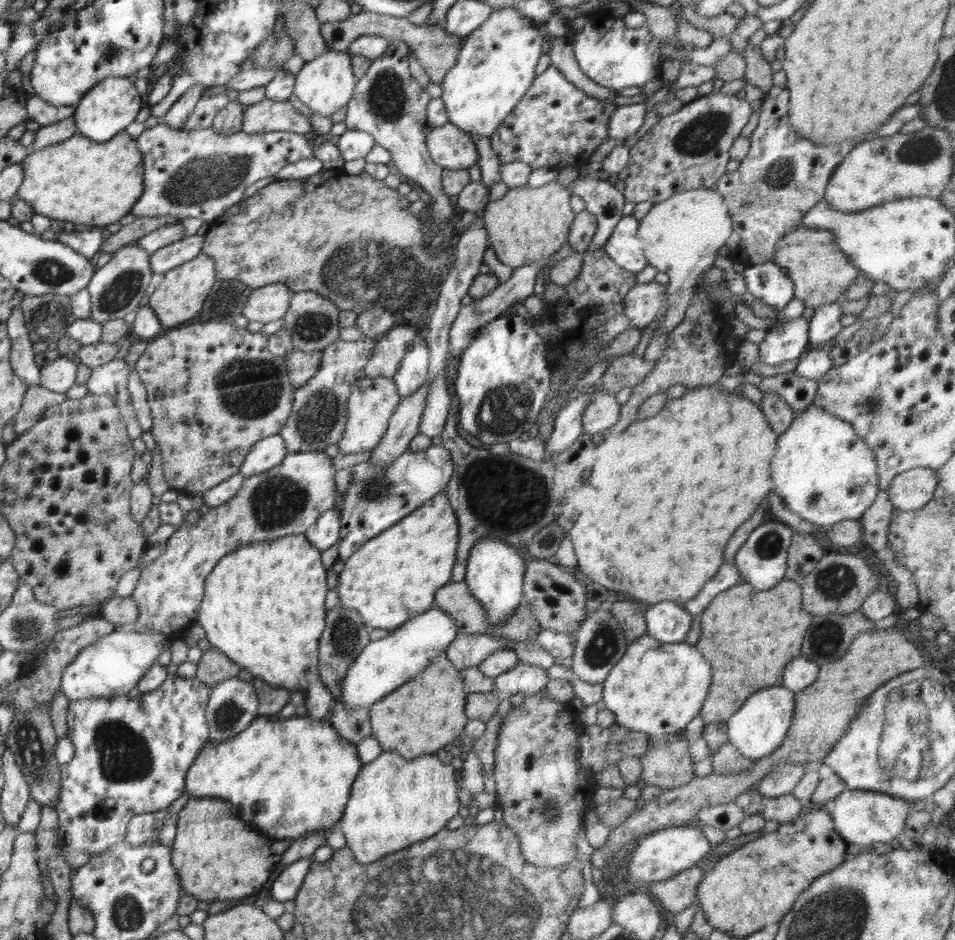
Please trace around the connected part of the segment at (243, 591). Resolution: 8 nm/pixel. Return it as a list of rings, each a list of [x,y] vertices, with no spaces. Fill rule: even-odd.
[[[305,534],[286,536],[274,541],[265,541],[258,543],[248,543],[234,552],[229,552],[223,556],[212,569],[212,572],[206,577],[204,583],[204,596],[197,611],[197,623],[205,630],[206,637],[212,647],[218,648],[230,660],[234,661],[239,667],[247,668],[253,676],[264,680],[264,683],[272,686],[285,688],[291,693],[303,692],[306,700],[303,702],[306,706],[306,714],[311,719],[326,719],[328,710],[332,706],[331,692],[322,684],[322,678],[319,674],[319,638],[326,628],[325,625],[325,608],[324,599],[328,592],[328,584],[326,583],[326,572],[320,560],[321,551],[310,545]]]

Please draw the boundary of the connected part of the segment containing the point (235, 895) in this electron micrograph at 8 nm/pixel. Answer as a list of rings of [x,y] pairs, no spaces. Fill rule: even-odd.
[[[190,798],[178,813],[177,831],[171,848],[171,863],[186,895],[210,905],[222,898],[241,899],[260,890],[292,840],[276,840],[262,834],[250,836],[256,834],[254,830],[238,816],[232,803],[218,798]]]

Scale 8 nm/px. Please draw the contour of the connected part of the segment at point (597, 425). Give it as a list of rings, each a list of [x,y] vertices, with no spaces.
[[[604,390],[598,391],[590,404],[586,406],[586,412],[582,416],[583,433],[590,436],[596,433],[605,433],[620,419],[621,405],[615,400],[615,396],[606,393]]]

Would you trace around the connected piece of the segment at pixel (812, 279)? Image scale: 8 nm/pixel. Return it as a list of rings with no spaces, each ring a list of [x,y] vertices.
[[[797,225],[782,236],[776,246],[771,261],[784,268],[792,279],[795,298],[814,309],[826,303],[838,302],[844,291],[861,274],[860,269],[837,247],[835,236],[829,230]]]

